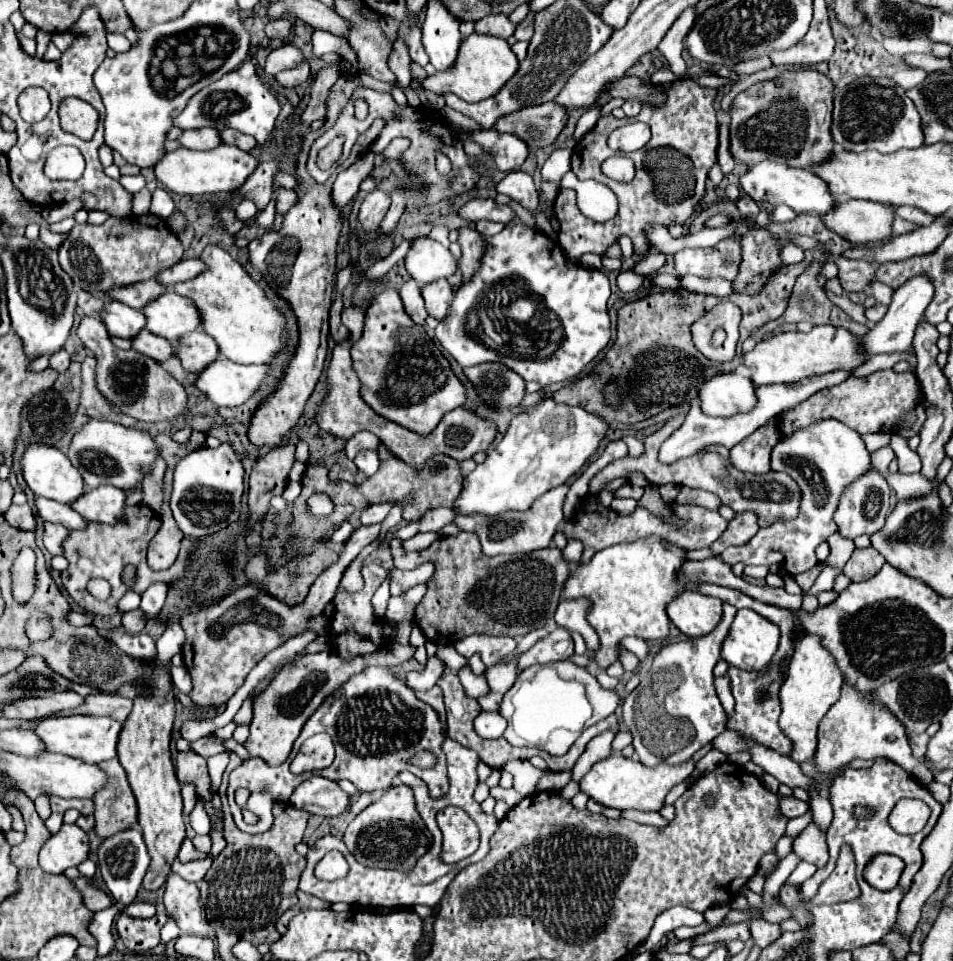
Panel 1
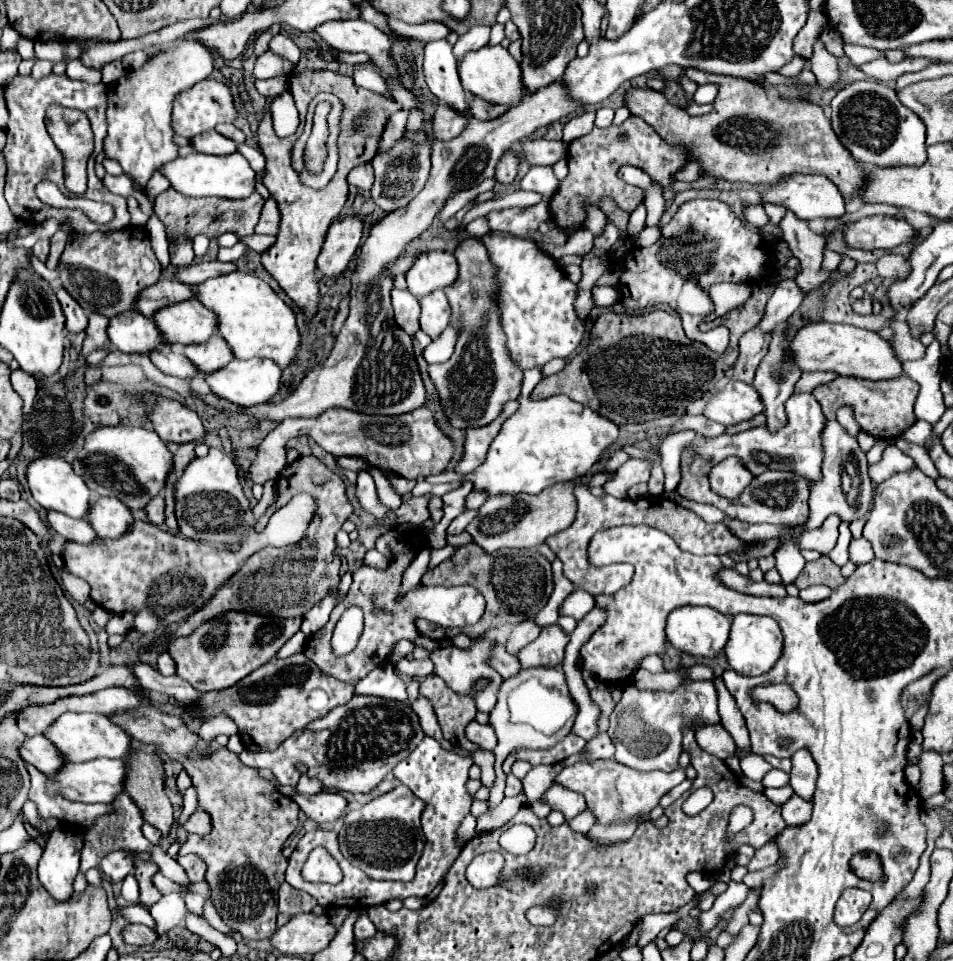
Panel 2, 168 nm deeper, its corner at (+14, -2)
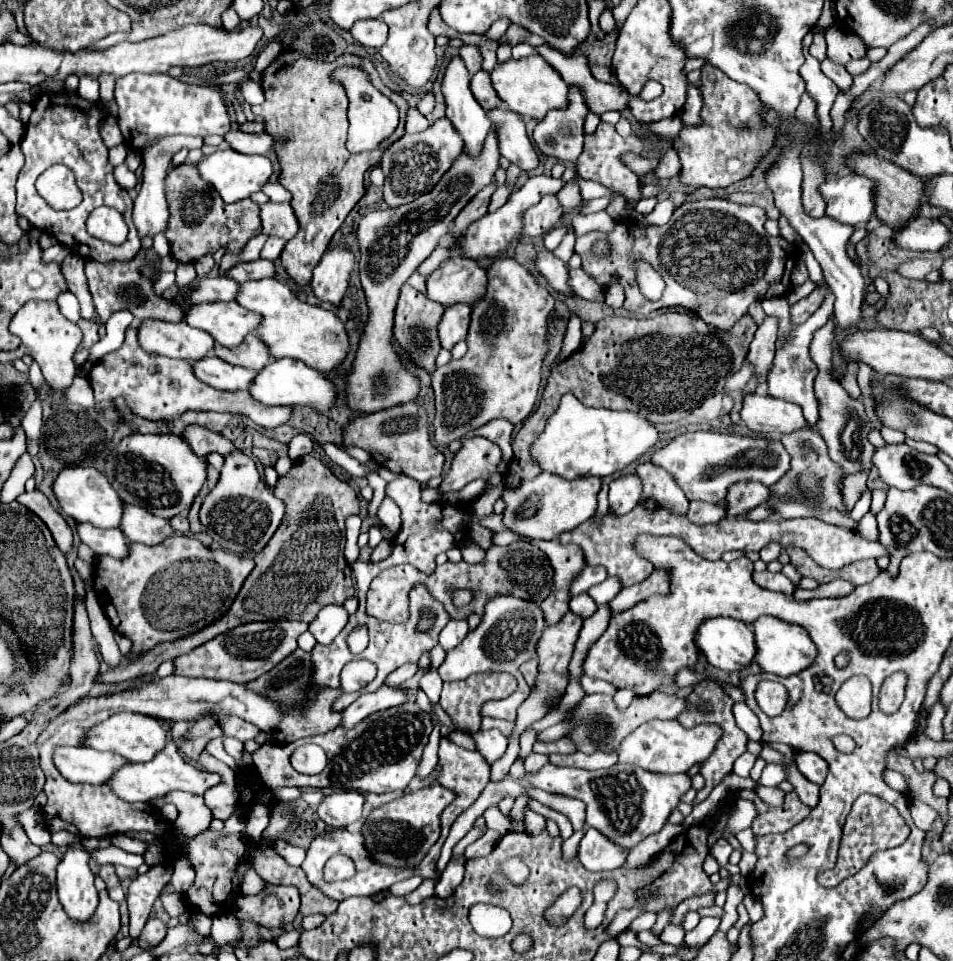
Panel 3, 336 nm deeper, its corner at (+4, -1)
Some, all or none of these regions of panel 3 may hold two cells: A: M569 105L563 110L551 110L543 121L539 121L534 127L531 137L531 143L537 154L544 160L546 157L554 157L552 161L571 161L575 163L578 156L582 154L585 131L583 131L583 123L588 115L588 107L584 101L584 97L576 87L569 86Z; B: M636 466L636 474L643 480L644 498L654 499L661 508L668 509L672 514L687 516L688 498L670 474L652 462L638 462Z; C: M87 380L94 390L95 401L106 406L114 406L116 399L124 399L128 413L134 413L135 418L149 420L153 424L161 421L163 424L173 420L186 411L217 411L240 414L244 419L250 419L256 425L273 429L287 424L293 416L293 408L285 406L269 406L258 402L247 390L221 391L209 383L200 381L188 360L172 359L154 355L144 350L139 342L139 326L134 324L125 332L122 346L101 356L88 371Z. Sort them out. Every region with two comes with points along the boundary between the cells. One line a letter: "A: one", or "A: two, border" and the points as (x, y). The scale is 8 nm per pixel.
A: one
B: one
C: one

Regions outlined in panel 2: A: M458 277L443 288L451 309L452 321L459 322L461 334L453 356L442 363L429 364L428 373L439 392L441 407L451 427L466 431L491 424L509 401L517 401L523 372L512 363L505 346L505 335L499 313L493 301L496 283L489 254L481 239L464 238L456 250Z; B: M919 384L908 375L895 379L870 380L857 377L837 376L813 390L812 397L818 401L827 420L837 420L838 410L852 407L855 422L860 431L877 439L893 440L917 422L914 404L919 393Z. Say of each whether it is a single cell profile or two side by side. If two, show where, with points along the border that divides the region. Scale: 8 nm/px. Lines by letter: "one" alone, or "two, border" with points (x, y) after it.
A: one
B: one

